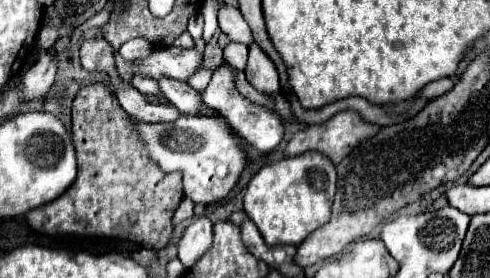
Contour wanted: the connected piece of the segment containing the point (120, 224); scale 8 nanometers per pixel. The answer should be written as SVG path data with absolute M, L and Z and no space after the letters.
M92 84L78 92L72 106L72 140L78 158L78 178L62 198L48 202L40 208L34 208L26 214L30 228L40 234L60 236L60 234L78 234L78 236L108 236L108 238L126 238L132 234L132 242L150 248L164 248L172 234L172 216L178 204L184 198L182 192L182 174L158 170L138 138L136 130L128 122L128 114L120 108L118 100L110 94L104 84Z

